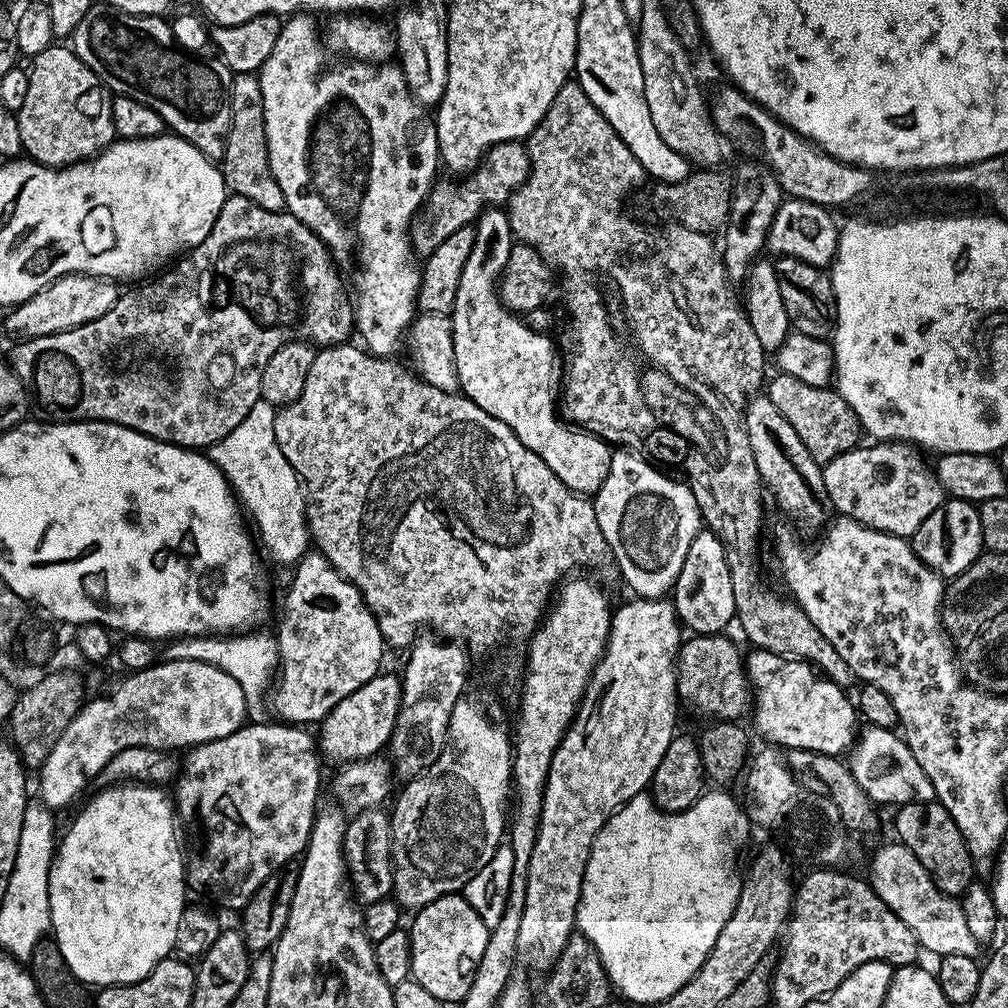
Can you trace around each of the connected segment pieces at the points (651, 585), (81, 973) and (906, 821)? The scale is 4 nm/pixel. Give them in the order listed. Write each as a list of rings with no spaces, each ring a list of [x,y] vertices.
[[[613,451],[606,482],[602,482],[600,489],[594,493],[598,526],[608,543],[608,552],[616,559],[621,578],[640,598],[660,598],[675,589],[678,574],[682,574],[682,562],[686,562],[686,554],[690,551],[690,542],[694,542],[694,538],[702,531],[700,508],[687,483],[679,479],[671,480],[659,471],[663,472],[655,463],[635,451]]]
[[[118,783],[111,787],[101,787],[97,796],[77,814],[72,820],[68,829],[63,829],[58,840],[58,847],[55,856],[52,857],[52,869],[50,870],[50,882],[48,893],[50,894],[50,914],[52,915],[51,935],[56,941],[58,950],[62,950],[62,958],[66,958],[66,966],[85,986],[111,986],[113,984],[133,984],[158,962],[169,959],[173,955],[176,945],[176,937],[179,934],[179,924],[183,918],[186,907],[184,892],[186,893],[186,856],[180,853],[180,844],[176,841],[176,820],[178,812],[174,807],[174,800],[171,795],[164,793],[165,789],[160,786],[153,786],[149,783]]]
[[[939,802],[902,804],[895,812],[895,839],[907,846],[914,858],[918,858],[918,862],[922,862],[940,892],[953,898],[963,896],[964,891],[974,882],[974,865],[972,855],[968,853],[968,847],[962,838],[962,830],[958,830],[954,818],[950,818],[948,811]]]

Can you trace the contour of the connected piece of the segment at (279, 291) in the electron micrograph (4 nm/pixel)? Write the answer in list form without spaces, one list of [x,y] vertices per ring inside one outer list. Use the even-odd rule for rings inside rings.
[[[229,195],[224,201],[222,210],[218,214],[210,234],[206,234],[204,241],[197,248],[187,253],[186,258],[173,263],[167,270],[161,271],[159,275],[152,278],[157,278],[157,280],[149,279],[147,282],[140,282],[129,287],[132,288],[129,292],[127,290],[121,291],[120,296],[114,302],[114,306],[110,306],[110,310],[106,310],[106,314],[102,314],[102,318],[98,318],[94,322],[83,324],[74,330],[55,332],[49,336],[21,339],[17,343],[20,345],[12,352],[10,363],[12,369],[18,374],[18,378],[22,378],[22,382],[27,386],[31,403],[35,407],[36,404],[40,407],[41,414],[39,413],[39,415],[45,421],[65,424],[66,422],[78,422],[79,420],[101,420],[118,426],[126,426],[130,430],[141,432],[150,438],[173,444],[179,448],[208,450],[212,444],[226,438],[246,418],[246,414],[250,413],[254,404],[261,400],[262,370],[266,370],[266,362],[270,358],[270,354],[274,354],[282,346],[297,342],[315,342],[320,346],[343,344],[351,337],[348,335],[353,335],[354,304],[346,291],[345,281],[344,284],[340,281],[335,266],[337,267],[334,263],[334,257],[325,244],[301,220],[294,218],[291,212],[287,210],[282,212],[262,210],[262,206],[258,206],[246,198]],[[127,340],[137,340],[138,343],[145,344],[154,355],[164,356],[165,362],[173,366],[172,384],[168,380],[159,380],[156,376],[144,377],[140,372],[115,372],[114,369],[108,368],[107,356],[115,348],[122,347]]]

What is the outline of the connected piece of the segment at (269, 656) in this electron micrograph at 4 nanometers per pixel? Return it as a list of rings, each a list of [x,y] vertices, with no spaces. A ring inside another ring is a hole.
[[[248,630],[243,634],[177,638],[167,645],[166,656],[170,660],[206,662],[218,666],[223,672],[230,674],[230,678],[234,678],[234,682],[238,682],[238,686],[242,686],[242,694],[246,698],[248,707],[248,720],[260,722],[265,719],[266,693],[280,666],[280,653],[276,649],[275,635],[271,631],[260,631],[264,630]]]

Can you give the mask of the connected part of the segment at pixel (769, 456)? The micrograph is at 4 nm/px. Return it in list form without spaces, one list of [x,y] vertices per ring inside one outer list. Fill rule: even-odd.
[[[753,395],[744,409],[744,425],[746,438],[750,438],[750,454],[754,454],[760,479],[767,491],[768,488],[772,491],[777,506],[800,528],[823,529],[826,519],[824,520],[825,505],[822,503],[822,465],[812,457],[810,450],[806,450],[802,438],[798,438],[794,426],[786,422],[782,410],[778,410],[778,406],[770,402],[768,395]]]

